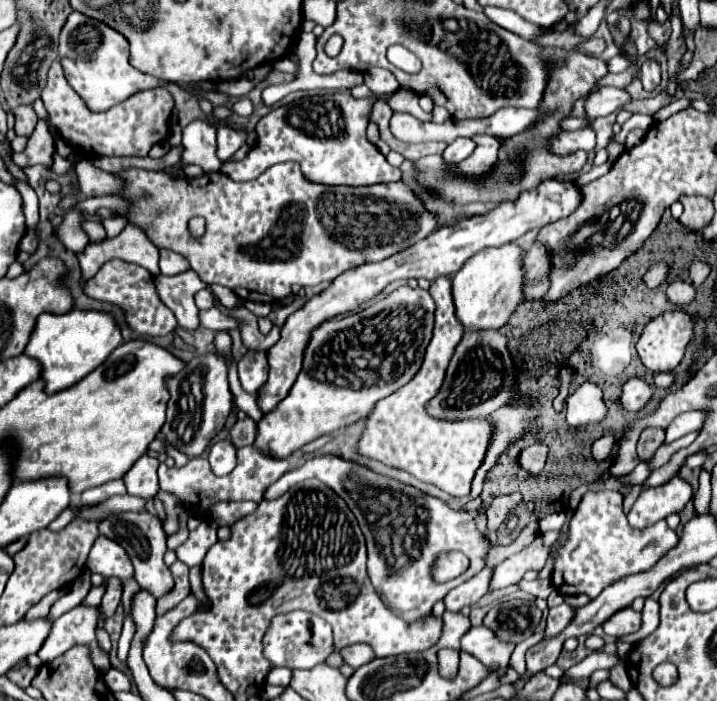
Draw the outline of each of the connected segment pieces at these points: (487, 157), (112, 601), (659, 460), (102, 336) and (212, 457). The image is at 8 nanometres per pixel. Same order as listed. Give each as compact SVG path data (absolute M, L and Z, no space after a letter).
M476 135L472 139L478 145L474 155L454 167L456 171L462 171L462 175L482 175L482 171L490 171L496 163L496 145L500 145L500 141L490 135Z
M108 577L104 587L106 593L102 597L102 609L104 609L104 617L110 617L122 599L122 581L118 577Z
M698 431L688 433L688 435L684 435L684 437L682 437L682 439L678 439L678 441L662 443L662 445L656 449L656 453L652 455L652 459L648 459L648 469L650 469L650 471L654 471L654 469L658 469L658 467L666 465L666 463L670 461L670 457L672 457L676 451L680 451L682 447L688 447L688 445L696 439L696 433L698 433Z
M72 309L64 315L46 315L46 313L38 315L30 341L24 349L24 355L40 363L44 391L52 395L52 393L72 387L74 383L84 379L88 373L92 373L98 365L106 361L106 357L120 343L122 343L122 335L112 315L100 313L100 311Z
M216 441L210 447L208 461L210 461L210 467L212 467L212 471L216 475L226 475L226 473L230 473L234 469L236 449L232 447L230 441Z

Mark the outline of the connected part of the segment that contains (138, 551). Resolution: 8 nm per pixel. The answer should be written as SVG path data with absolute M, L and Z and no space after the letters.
M148 511L110 515L110 519L104 519L100 523L100 533L114 539L120 547L124 547L124 551L128 553L128 557L134 565L134 579L138 581L138 585L142 589L150 591L156 599L162 597L166 591L170 591L174 581L172 581L168 567L162 561L162 557L166 553L166 533L156 515L152 515Z

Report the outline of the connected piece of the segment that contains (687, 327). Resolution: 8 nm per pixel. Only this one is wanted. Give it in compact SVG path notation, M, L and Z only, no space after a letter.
M668 311L644 327L636 349L650 371L672 371L682 361L690 337L692 317L682 311Z

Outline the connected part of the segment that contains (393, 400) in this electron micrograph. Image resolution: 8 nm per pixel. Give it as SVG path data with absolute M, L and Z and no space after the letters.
M438 277L430 287L430 295L436 303L436 313L434 313L436 321L434 321L434 335L426 349L422 367L414 375L414 379L406 383L406 387L398 389L396 393L384 397L374 405L366 421L366 427L360 435L358 453L362 457L376 459L388 467L402 469L414 475L416 479L432 483L454 497L464 497L470 493L470 481L474 477L474 471L484 459L486 443L490 437L490 421L478 419L476 423L470 419L470 421L450 423L444 419L434 419L424 411L426 401L438 393L448 361L464 335L462 325L458 325L458 319L454 319L454 303L450 299L450 279Z

